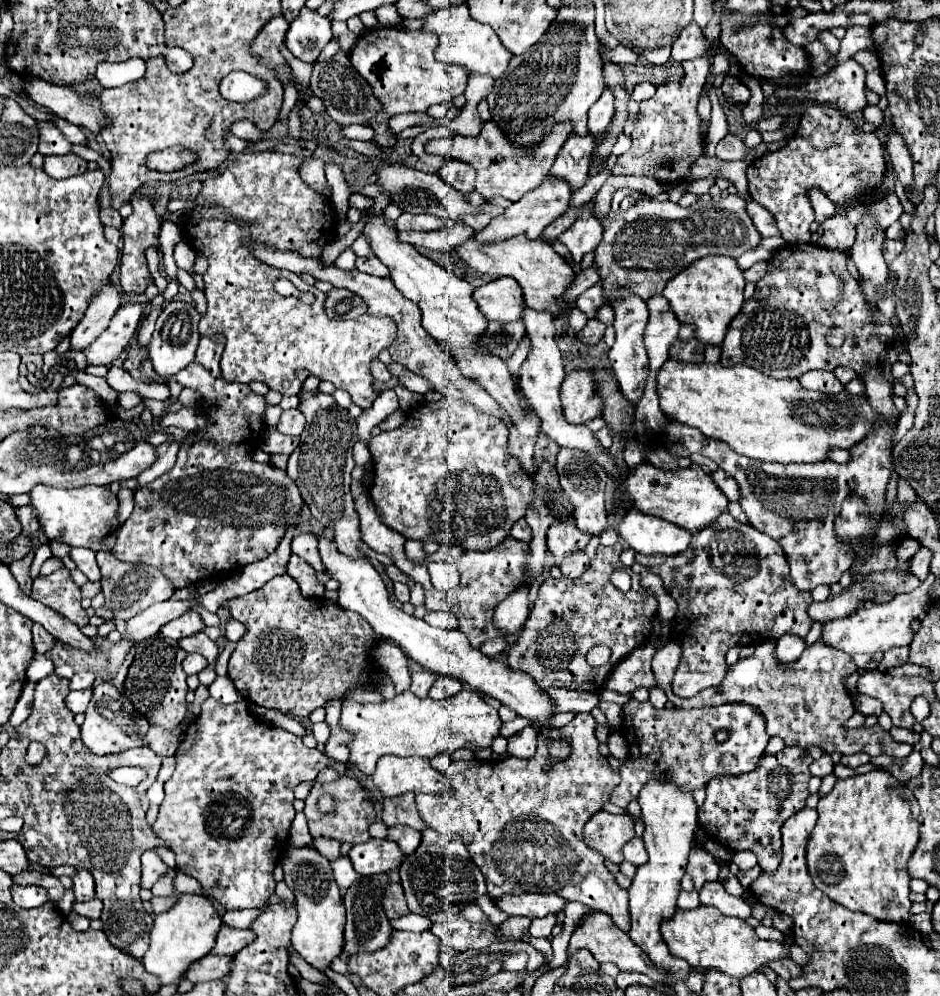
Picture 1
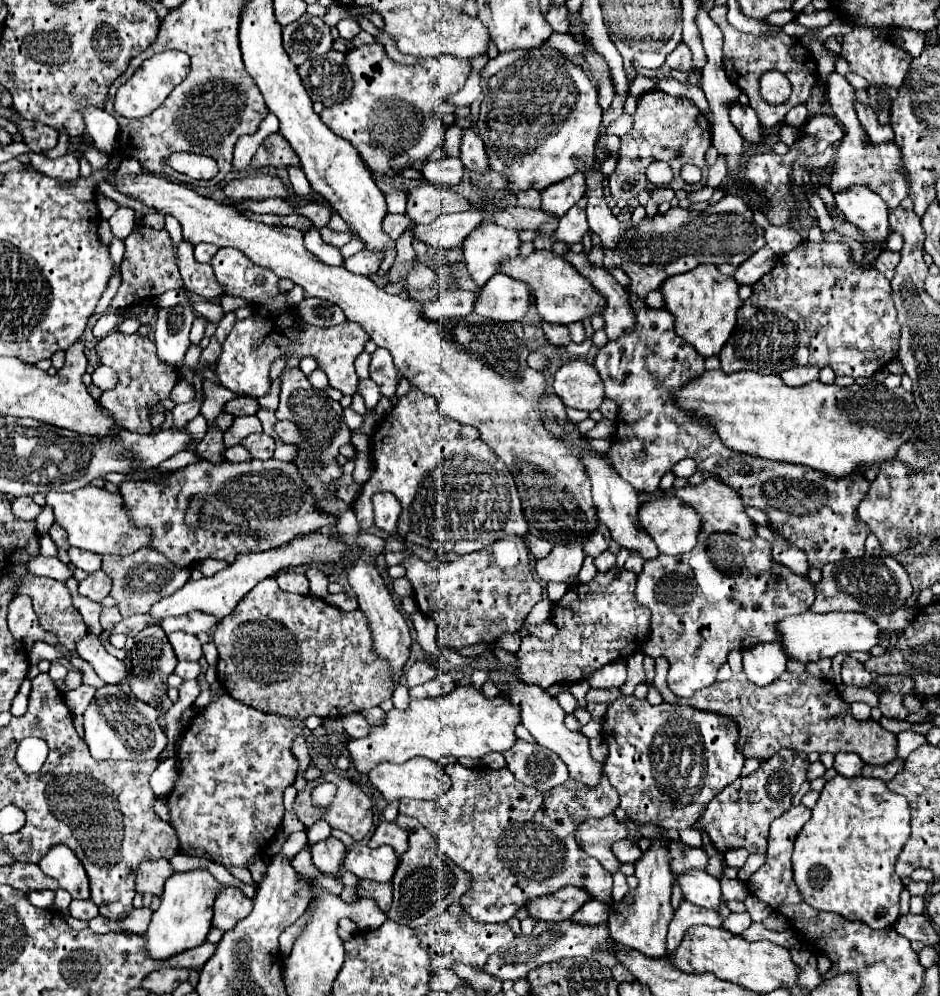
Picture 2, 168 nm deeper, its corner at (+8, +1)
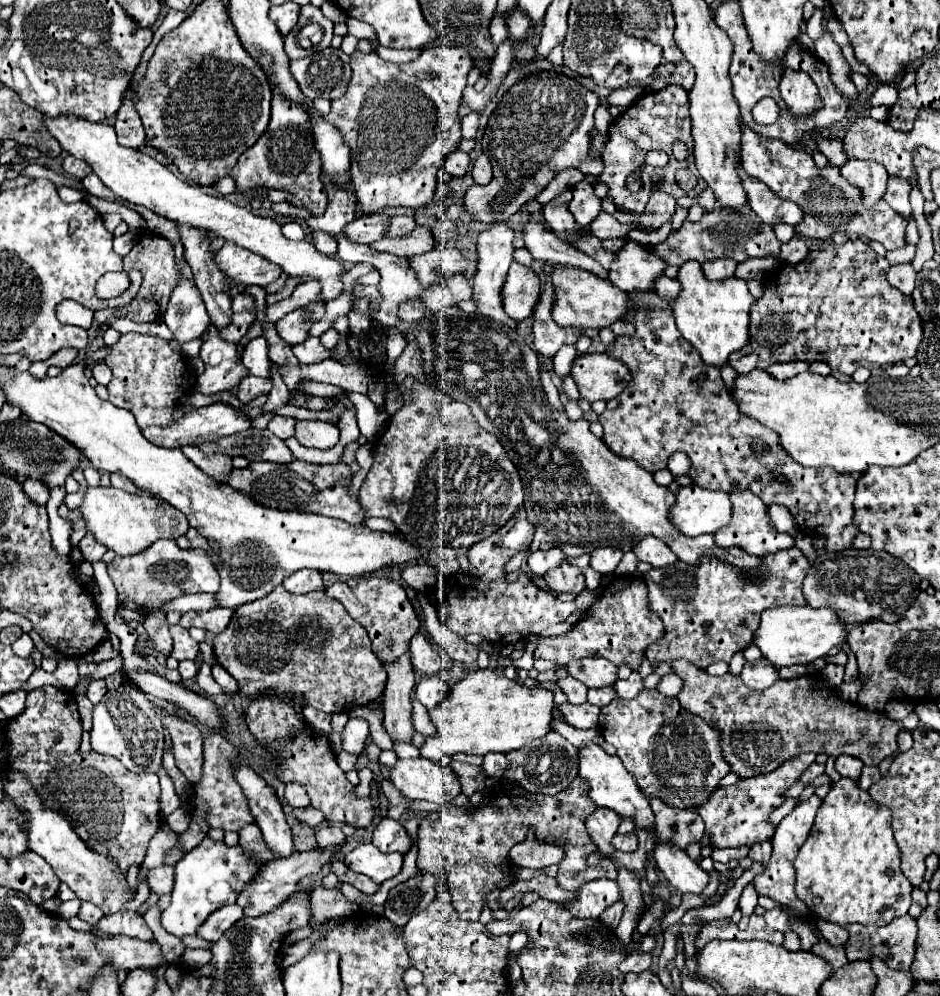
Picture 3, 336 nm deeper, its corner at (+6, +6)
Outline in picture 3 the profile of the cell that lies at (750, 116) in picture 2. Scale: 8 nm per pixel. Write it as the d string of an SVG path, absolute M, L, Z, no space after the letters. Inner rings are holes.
M743 127L741 161L749 177L765 183L777 197L793 201L801 207L803 219L795 225L797 237L823 241L823 239L831 239L833 233L841 231L847 235L859 235L863 239L879 241L887 251L905 245L907 219L903 215L887 207L883 199L879 199L873 209L867 209L863 205L861 189L845 181L839 173L839 167L827 163L823 169L817 169L813 157L805 149L793 149L773 139L761 139L759 135Z

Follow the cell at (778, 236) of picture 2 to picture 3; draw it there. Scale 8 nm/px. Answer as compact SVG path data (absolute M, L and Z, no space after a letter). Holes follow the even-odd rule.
M791 239L789 243L785 243L785 245L781 245L781 261L783 263L787 263L787 265L799 265L799 263L805 263L807 261L807 257L809 257L809 253L811 253L811 249L809 249L809 243L805 245L807 241L803 241L803 239Z

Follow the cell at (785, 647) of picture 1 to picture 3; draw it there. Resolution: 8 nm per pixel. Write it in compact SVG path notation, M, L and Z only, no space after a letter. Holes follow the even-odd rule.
M759 659L759 661L753 661L753 663L745 663L739 677L743 679L743 683L749 689L763 691L779 679L779 673L777 673L775 667L771 667L771 663L767 663L767 659Z

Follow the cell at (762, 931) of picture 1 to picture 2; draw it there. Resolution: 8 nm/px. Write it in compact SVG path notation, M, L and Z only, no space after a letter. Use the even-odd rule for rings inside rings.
M743 912L743 914L731 914L731 916L723 922L723 926L725 926L729 932L733 932L733 934L741 934L741 932L745 932L745 930L751 926L751 918L749 918L747 912Z

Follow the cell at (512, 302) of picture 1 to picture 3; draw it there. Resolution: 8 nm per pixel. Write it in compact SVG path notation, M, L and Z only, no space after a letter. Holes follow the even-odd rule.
M511 263L507 283L503 285L503 307L515 321L527 319L541 295L541 281L531 267Z

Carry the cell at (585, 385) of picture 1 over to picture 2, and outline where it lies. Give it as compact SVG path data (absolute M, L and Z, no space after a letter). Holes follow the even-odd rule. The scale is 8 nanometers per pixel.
M573 360L563 364L555 372L553 390L565 406L585 412L597 410L605 398L599 372L593 364L585 360Z

